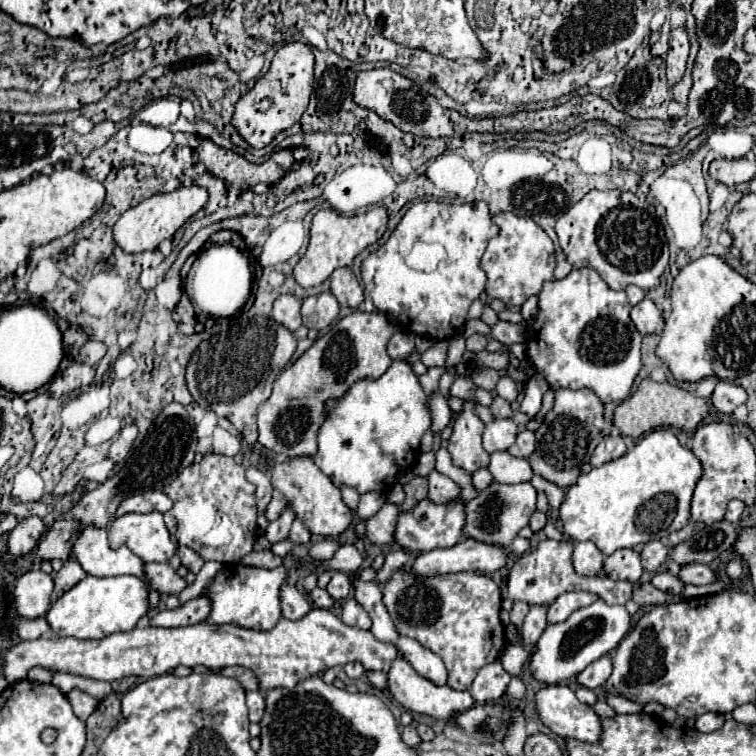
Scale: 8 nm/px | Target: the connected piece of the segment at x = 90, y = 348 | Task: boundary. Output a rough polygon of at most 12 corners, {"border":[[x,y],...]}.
{"border":[[89,340],[79,350],[78,361],[97,364],[107,352],[107,346]]}

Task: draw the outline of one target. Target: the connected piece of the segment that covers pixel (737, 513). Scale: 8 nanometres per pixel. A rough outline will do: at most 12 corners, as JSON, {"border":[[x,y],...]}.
{"border":[[731,500],[725,520],[737,524],[741,518],[741,500]]}

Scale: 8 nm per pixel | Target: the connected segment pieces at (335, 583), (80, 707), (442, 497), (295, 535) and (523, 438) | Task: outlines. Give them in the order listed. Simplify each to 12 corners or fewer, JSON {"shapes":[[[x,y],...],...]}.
{"shapes":[[[335,572],[327,584],[333,600],[345,600],[351,592],[351,582],[345,572]],[[77,688],[67,694],[73,712],[87,720],[97,700]],[[437,470],[429,474],[429,502],[461,500],[461,488]],[[295,518],[289,538],[297,544],[309,544],[311,532]],[[531,430],[517,434],[509,454],[529,458],[535,450]]]}

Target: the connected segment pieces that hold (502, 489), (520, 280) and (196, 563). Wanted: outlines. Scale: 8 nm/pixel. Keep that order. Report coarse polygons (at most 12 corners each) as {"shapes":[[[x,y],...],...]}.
{"shapes":[[[531,482],[465,502],[463,536],[509,548],[535,512]],[[495,214],[485,292],[521,306],[553,280],[555,248],[531,218]],[[181,548],[181,564],[197,574],[203,558],[191,548]]]}

